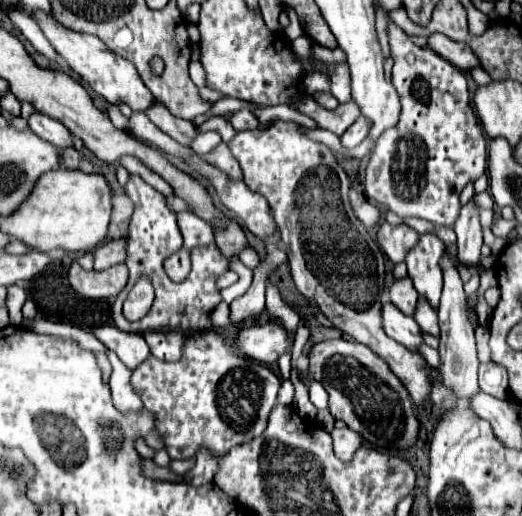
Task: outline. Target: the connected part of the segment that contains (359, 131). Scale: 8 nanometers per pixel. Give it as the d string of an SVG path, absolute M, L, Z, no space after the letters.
M357 118L357 122L341 136L341 146L343 148L347 148L347 150L353 150L353 148L357 148L361 142L363 142L363 138L367 136L367 118Z

